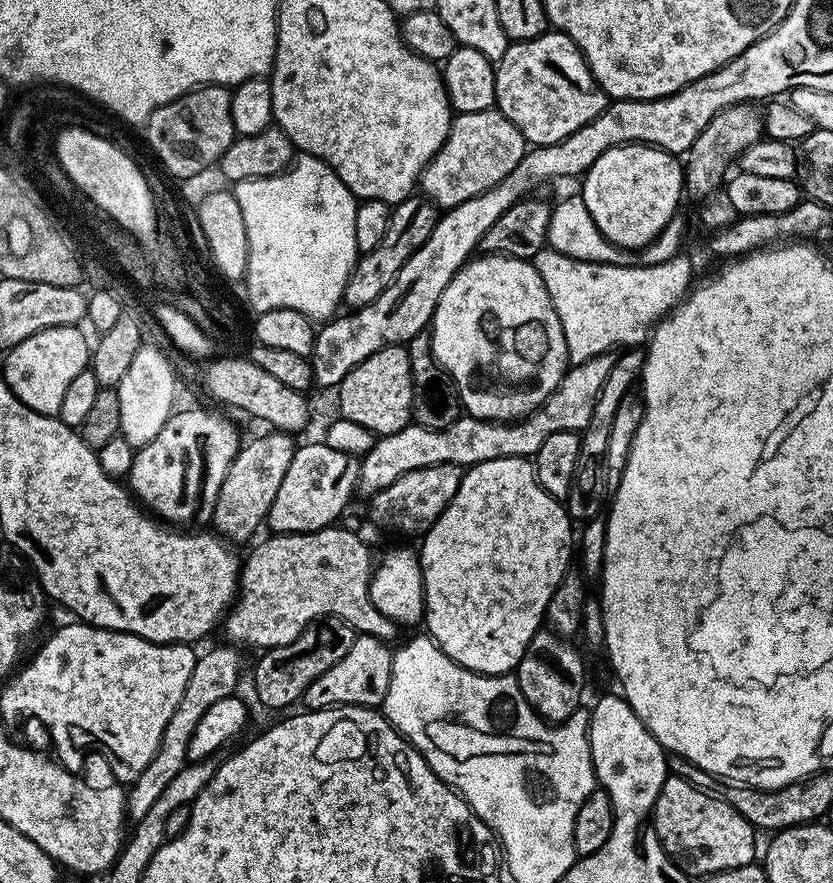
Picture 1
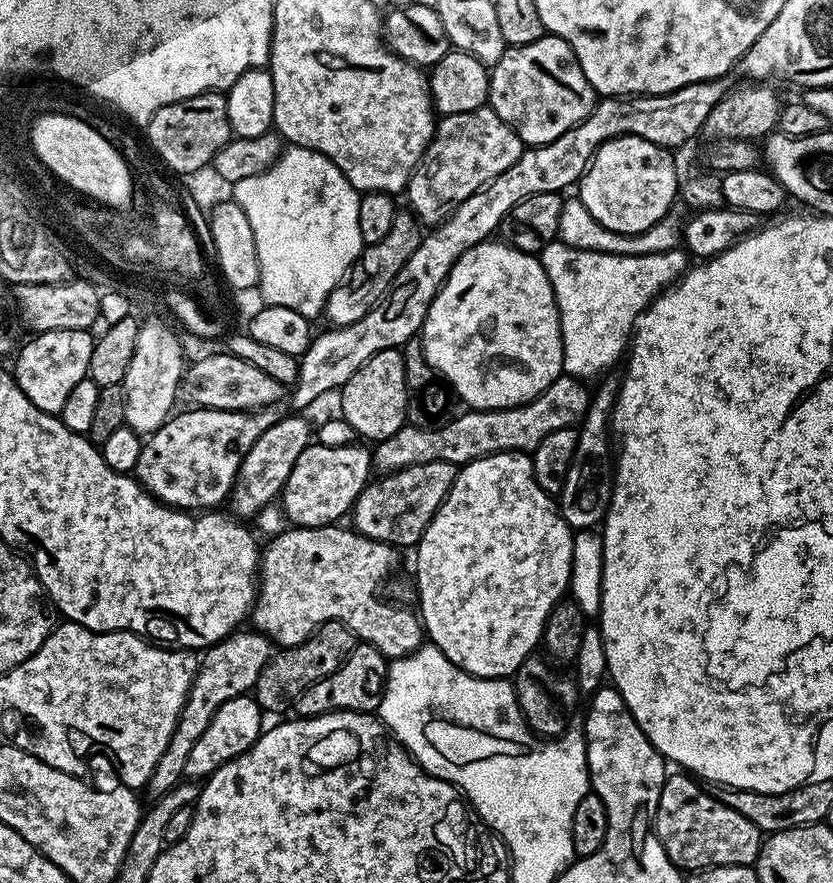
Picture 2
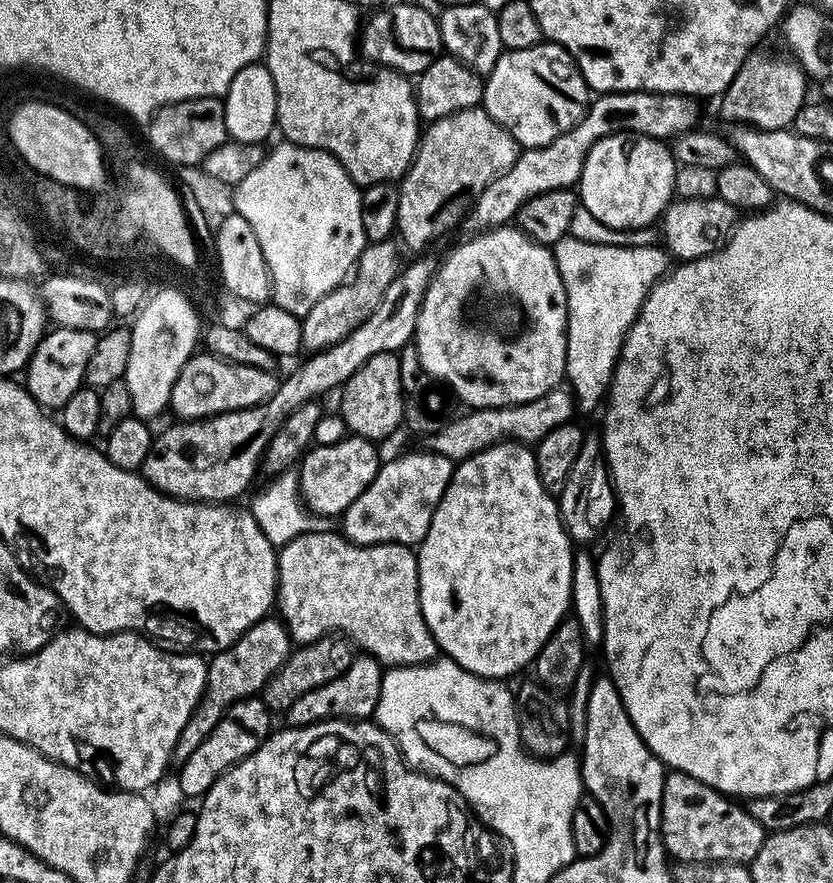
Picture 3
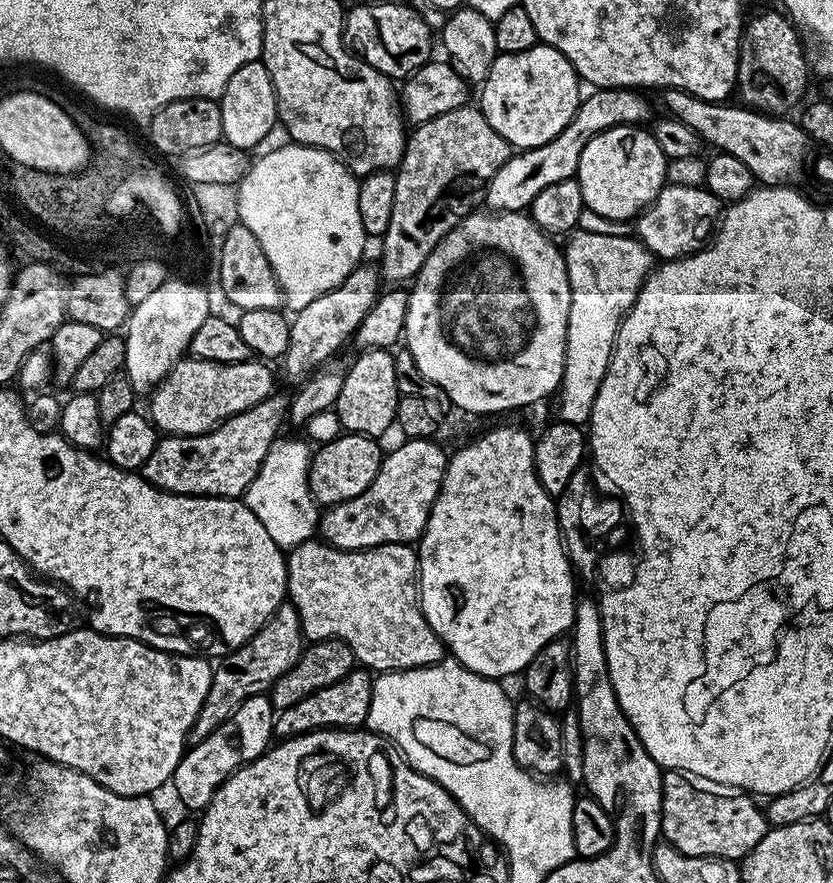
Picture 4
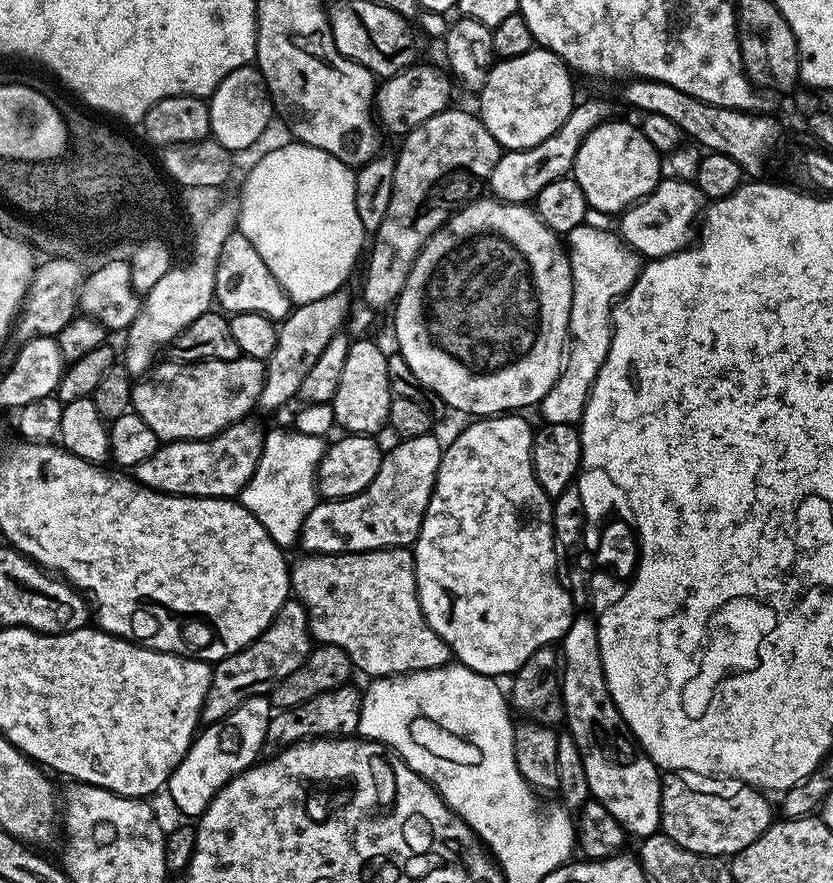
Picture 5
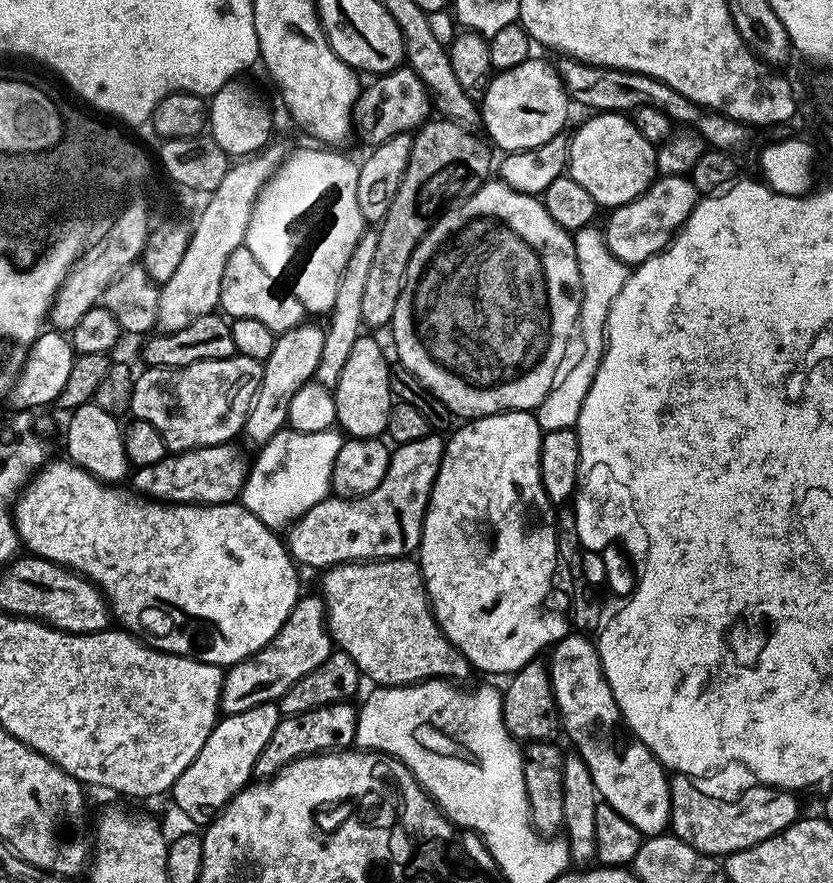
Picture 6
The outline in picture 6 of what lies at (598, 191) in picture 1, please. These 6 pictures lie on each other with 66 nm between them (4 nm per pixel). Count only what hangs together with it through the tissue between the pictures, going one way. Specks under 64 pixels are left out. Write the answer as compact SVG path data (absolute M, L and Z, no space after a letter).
M602 112L592 114L588 121L577 130L568 140L567 175L583 186L594 198L594 202L601 209L611 210L638 198L657 179L656 148L642 134L638 134L635 124L627 115L618 112Z

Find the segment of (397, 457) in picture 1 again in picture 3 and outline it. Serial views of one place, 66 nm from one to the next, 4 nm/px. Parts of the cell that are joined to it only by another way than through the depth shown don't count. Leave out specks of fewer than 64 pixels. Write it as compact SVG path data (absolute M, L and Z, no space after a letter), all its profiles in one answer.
M557 386L546 390L546 394L530 402L501 408L477 408L465 413L465 416L460 416L457 420L449 419L437 432L426 437L427 451L437 452L454 462L459 462L494 444L515 442L534 446L539 440L546 438L550 430L573 419L574 397L567 387Z

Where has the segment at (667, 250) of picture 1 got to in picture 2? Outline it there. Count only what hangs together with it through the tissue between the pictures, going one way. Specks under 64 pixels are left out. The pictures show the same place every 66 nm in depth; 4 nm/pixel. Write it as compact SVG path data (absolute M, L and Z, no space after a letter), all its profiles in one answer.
M578 198L565 199L562 206L562 218L558 218L558 238L566 246L574 246L578 250L594 250L602 254L622 254L623 256L645 256L646 254L662 254L666 250L677 247L682 240L682 221L686 216L683 203L677 202L650 230L642 230L638 234L618 234L614 230L606 230L590 210Z

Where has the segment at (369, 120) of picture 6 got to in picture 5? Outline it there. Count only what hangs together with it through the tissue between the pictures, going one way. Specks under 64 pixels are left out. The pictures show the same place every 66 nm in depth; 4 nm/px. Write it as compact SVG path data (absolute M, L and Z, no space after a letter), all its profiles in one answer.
M417 62L408 69L385 79L377 87L374 101L375 111L378 113L383 127L385 129L388 127L397 138L407 136L413 128L422 126L422 122L426 122L426 118L434 118L434 114L442 114L453 103L453 77L443 67L440 68Z

